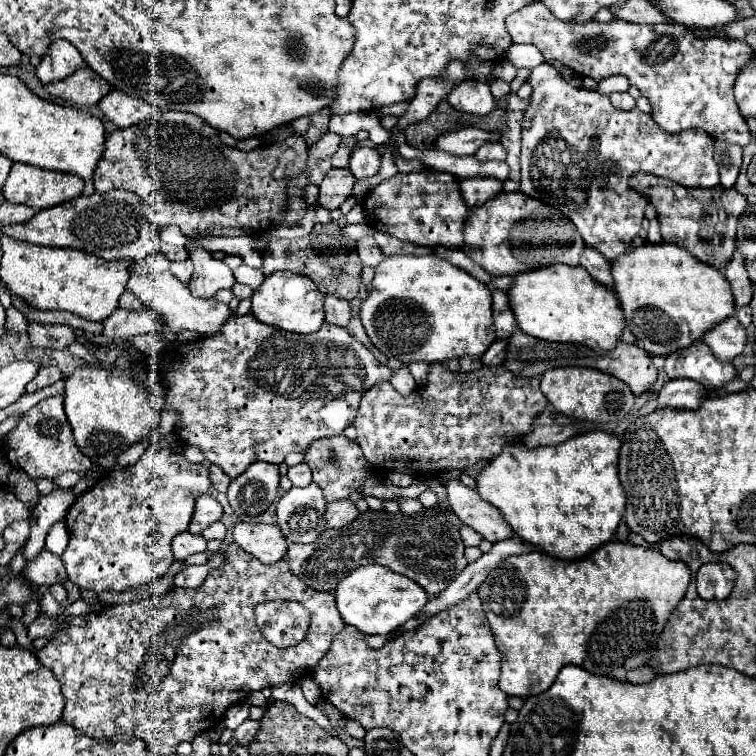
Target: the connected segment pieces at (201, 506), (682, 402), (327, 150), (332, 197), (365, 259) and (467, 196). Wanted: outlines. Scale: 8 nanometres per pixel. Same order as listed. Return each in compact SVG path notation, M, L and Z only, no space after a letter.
M201 495L201 497L197 499L197 505L195 505L195 513L193 513L189 531L197 535L197 533L201 533L205 527L209 527L213 521L219 521L221 515L223 515L221 505L219 505L211 495Z
M673 379L659 391L659 405L671 409L697 409L701 405L701 399L707 397L709 389L705 389L705 385L691 379Z
M325 133L325 135L319 139L319 143L309 149L307 167L311 169L321 157L331 157L331 155L337 151L337 147L341 145L341 141L343 141L341 135L337 135L337 133Z
M329 169L319 185L319 205L325 209L339 209L339 205L353 193L355 177L349 169Z
M367 235L359 241L359 247L357 247L357 253L361 257L361 263L365 267L377 267L381 261L383 261L383 253L381 253L381 247L375 243L373 235Z
M489 177L489 179L463 179L461 181L461 195L469 209L481 207L481 203L493 199L493 195L499 195L503 191L503 183Z

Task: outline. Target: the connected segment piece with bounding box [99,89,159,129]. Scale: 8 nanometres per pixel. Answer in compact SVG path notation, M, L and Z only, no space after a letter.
M109 91L99 101L99 109L105 113L109 121L113 121L119 129L137 125L139 121L151 119L153 115L159 115L159 109L151 107L151 103L145 103L143 99L133 99L131 95L125 95L123 91Z

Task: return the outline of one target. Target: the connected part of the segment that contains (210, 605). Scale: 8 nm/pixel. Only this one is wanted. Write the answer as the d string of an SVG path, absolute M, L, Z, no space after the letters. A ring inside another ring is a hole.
M231 543L227 547L227 563L219 569L213 569L207 579L203 581L201 587L197 589L171 589L169 593L161 595L161 597L153 597L153 599L143 599L139 603L123 603L123 605L107 605L101 611L91 611L79 617L67 617L67 629L59 631L59 635L55 635L53 639L49 639L49 643L37 651L35 655L39 655L39 663L47 669L53 671L55 679L61 683L61 691L65 695L65 709L63 709L63 721L73 725L77 731L81 731L87 737L93 739L109 739L113 735L135 735L137 739L143 739L155 753L159 755L175 755L175 749L181 741L193 741L199 733L203 733L205 729L213 729L221 723L225 711L233 705L243 701L249 693L253 691L261 691L265 687L277 687L281 683L293 683L299 681L303 675L311 673L313 667L319 663L319 659L329 651L333 635L337 635L345 623L339 617L339 611L335 607L335 595L333 593L321 593L321 591L313 591L311 587L305 587L305 583L301 583L301 579L297 579L297 575L293 575L289 571L289 563L277 561L275 565L263 565L259 559L255 559L253 555L249 555L245 549L241 549L237 543ZM273 599L289 599L289 601L297 601L301 605L305 605L311 611L311 627L307 633L307 639L303 643L299 643L297 647L289 647L289 649L277 649L273 645L269 645L257 631L255 625L255 615L253 609L259 603L265 601L273 601Z

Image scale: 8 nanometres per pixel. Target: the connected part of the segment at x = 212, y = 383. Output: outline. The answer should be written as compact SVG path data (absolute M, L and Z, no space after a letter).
M251 313L233 315L221 327L221 335L203 337L195 343L177 343L157 359L157 369L167 389L167 405L179 411L175 433L181 443L197 445L205 459L219 465L231 479L255 461L281 465L289 453L303 453L315 439L341 435L353 423L365 389L391 379L391 369L379 365L371 351L349 335L347 329L323 323L315 333L297 335L265 325Z

